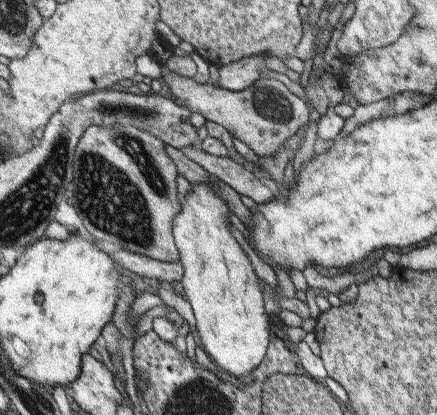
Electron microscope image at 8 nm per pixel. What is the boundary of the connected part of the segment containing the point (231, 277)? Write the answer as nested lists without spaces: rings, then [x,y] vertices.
[[[208,184],[193,185],[181,204],[181,214],[175,216],[172,236],[183,270],[178,283],[183,286],[184,299],[189,302],[195,318],[192,332],[195,332],[197,345],[221,370],[238,377],[260,366],[264,360],[265,346],[271,342],[269,342],[270,332],[267,332],[267,314],[265,314],[263,298],[255,286],[256,274],[251,270],[249,260],[245,258],[239,244],[233,240],[233,236],[229,236],[225,220],[227,220],[225,201],[217,197],[214,189]]]

